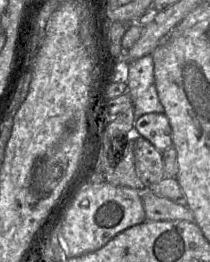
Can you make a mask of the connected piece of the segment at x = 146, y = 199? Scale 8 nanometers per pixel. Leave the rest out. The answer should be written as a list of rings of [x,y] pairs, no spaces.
[[[146,190],[141,193],[146,222],[187,221],[194,223],[194,217],[187,207],[158,197]]]

